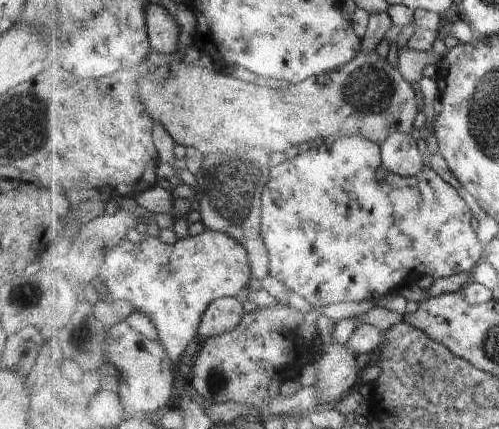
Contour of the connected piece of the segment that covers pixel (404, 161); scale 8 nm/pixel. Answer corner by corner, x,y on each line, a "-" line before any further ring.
393,133
382,146
383,162
388,171
403,176
417,176
427,165
425,155
412,134

